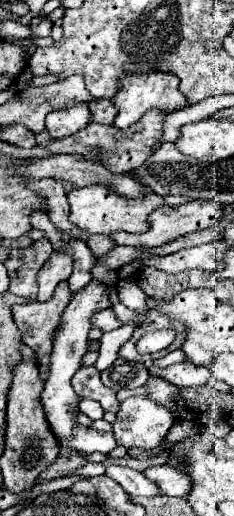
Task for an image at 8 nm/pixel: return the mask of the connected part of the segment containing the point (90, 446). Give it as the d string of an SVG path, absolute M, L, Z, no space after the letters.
M76 424L76 434L72 434L72 448L78 452L102 452L110 454L116 448L112 432L98 432Z

